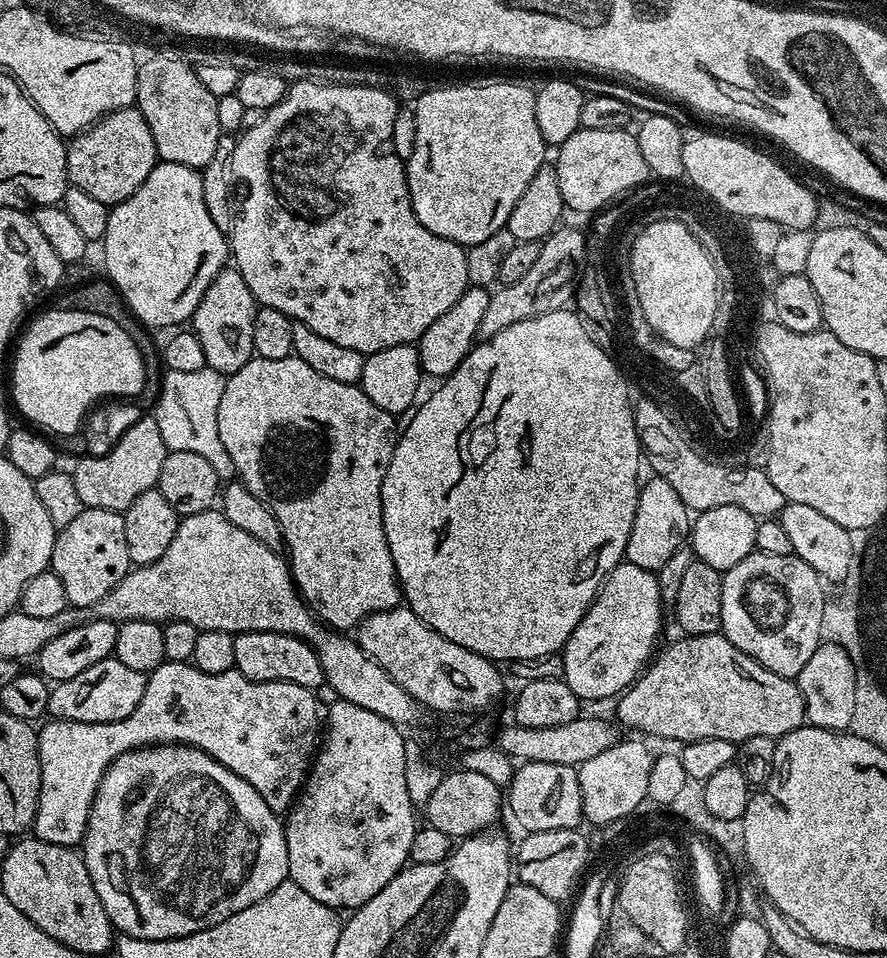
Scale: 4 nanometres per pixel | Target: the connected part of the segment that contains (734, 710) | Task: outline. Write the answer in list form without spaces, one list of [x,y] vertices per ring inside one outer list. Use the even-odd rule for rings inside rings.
[[[720,632],[697,636],[681,635],[679,639],[664,653],[661,651],[637,676],[636,681],[620,693],[615,701],[615,719],[621,725],[624,723],[626,727],[636,731],[633,733],[643,734],[645,737],[661,736],[664,740],[680,740],[679,742],[726,738],[726,742],[734,742],[737,746],[746,738],[779,738],[796,728],[805,727],[802,690],[795,679],[774,674],[774,670],[766,670],[766,666],[742,654],[742,650],[738,650],[738,646],[731,644]]]

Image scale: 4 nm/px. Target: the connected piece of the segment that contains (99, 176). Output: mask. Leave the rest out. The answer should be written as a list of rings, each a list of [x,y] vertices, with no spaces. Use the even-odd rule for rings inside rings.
[[[121,102],[102,108],[89,122],[82,124],[69,136],[72,137],[67,137],[64,146],[69,185],[109,206],[115,206],[130,198],[134,190],[138,190],[142,178],[146,178],[146,170],[150,170],[152,163],[158,159],[154,134],[150,134],[150,126],[142,110],[134,102]]]

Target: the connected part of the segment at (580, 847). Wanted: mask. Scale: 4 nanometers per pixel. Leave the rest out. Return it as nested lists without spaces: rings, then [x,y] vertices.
[[[559,828],[530,832],[523,838],[525,840],[521,842],[520,849],[515,849],[514,852],[514,872],[519,883],[534,886],[534,890],[546,894],[546,898],[564,902],[572,891],[571,896],[577,891],[585,875],[584,867],[588,864],[588,850],[590,851],[589,837],[575,828]]]

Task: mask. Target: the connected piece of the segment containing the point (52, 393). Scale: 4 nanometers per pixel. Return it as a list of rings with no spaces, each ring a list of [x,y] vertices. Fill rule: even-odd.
[[[53,307],[52,312],[44,312],[28,329],[23,329],[22,335],[19,337],[18,343],[14,348],[14,355],[12,360],[12,400],[16,403],[16,408],[25,416],[29,425],[35,426],[37,429],[43,430],[45,433],[56,436],[72,436],[81,431],[82,425],[89,412],[93,407],[99,405],[107,396],[132,396],[128,398],[136,398],[136,395],[144,388],[144,356],[142,353],[141,345],[130,338],[130,334],[126,334],[126,330],[122,330],[119,320],[111,320],[110,318],[102,318],[102,314],[86,314],[85,312],[79,312],[78,310],[62,310],[58,307]]]

